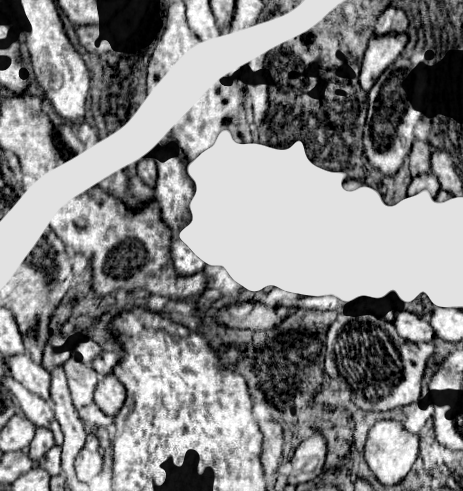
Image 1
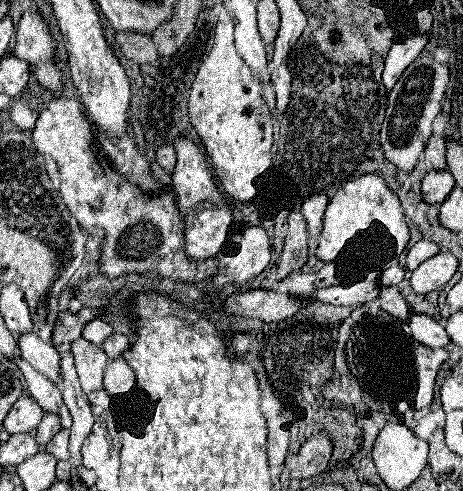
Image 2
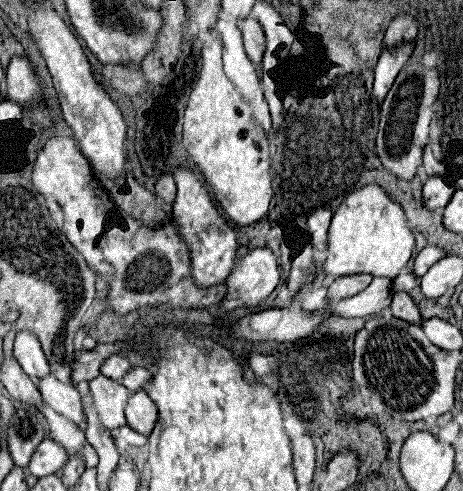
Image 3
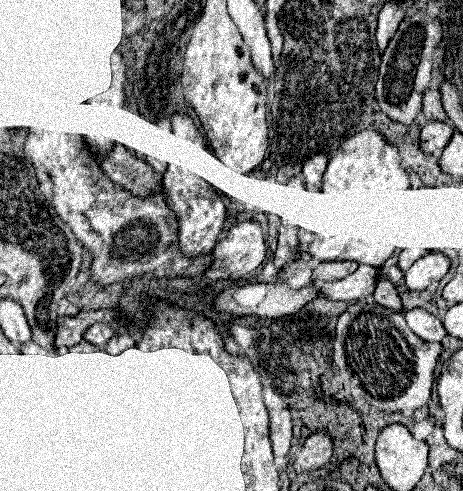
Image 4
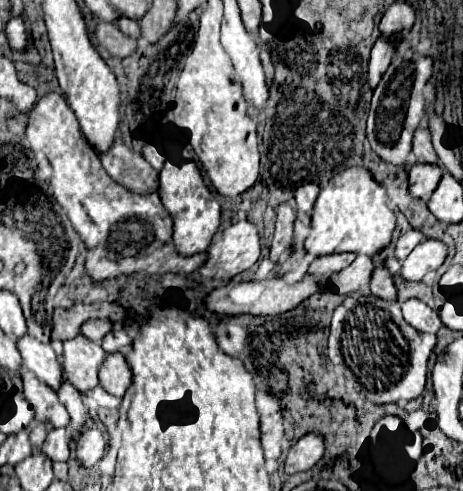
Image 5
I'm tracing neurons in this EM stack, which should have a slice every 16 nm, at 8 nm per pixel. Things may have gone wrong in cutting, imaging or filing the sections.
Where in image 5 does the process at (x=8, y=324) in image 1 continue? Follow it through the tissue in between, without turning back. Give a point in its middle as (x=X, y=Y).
(x=7, y=309)

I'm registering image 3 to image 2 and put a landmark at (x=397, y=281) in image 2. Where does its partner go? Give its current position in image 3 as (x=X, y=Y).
(x=408, y=288)

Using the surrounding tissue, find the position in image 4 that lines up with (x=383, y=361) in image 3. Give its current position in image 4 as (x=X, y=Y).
(x=364, y=346)

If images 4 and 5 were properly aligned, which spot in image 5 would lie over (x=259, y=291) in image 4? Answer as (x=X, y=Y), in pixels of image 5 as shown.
(x=254, y=288)

